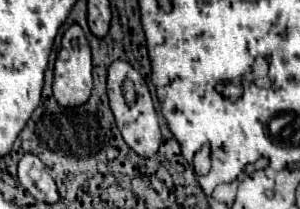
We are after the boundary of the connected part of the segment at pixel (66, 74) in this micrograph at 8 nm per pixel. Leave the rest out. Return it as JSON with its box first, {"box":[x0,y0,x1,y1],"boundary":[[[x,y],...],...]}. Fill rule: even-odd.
{"box":[54,25,92,107],"boundary":[[[72,25],[64,33],[62,49],[68,53],[68,61],[56,61],[54,65],[54,97],[62,107],[78,107],[92,93],[90,45],[80,25]]]}

